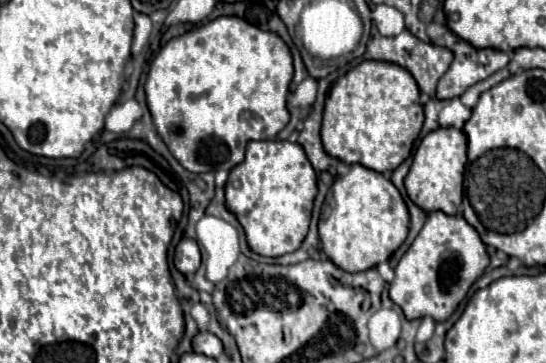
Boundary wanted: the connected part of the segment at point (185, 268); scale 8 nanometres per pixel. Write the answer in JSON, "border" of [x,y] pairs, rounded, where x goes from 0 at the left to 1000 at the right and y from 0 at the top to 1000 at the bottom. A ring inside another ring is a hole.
{"border":[[[335,653],[335,658],[328,664],[328,675],[321,680],[317,725],[321,725],[321,736],[324,736],[335,758],[357,752],[357,747],[364,741],[364,730],[368,730],[368,697],[364,697],[361,664],[357,664],[357,658],[346,658],[346,653]]]}

